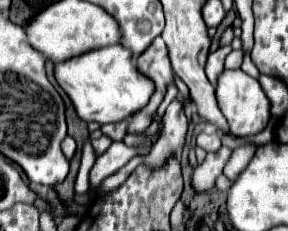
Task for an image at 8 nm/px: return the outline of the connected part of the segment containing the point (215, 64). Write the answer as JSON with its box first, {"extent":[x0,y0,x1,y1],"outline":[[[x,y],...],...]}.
{"extent":[205,45,233,83],"outline":[[[225,45],[225,47],[219,47],[215,53],[209,55],[209,59],[207,59],[207,67],[205,67],[209,81],[213,81],[213,83],[217,81],[217,77],[219,77],[221,71],[223,71],[223,61],[225,61],[225,57],[227,57],[231,51],[233,51],[231,45]]]}

